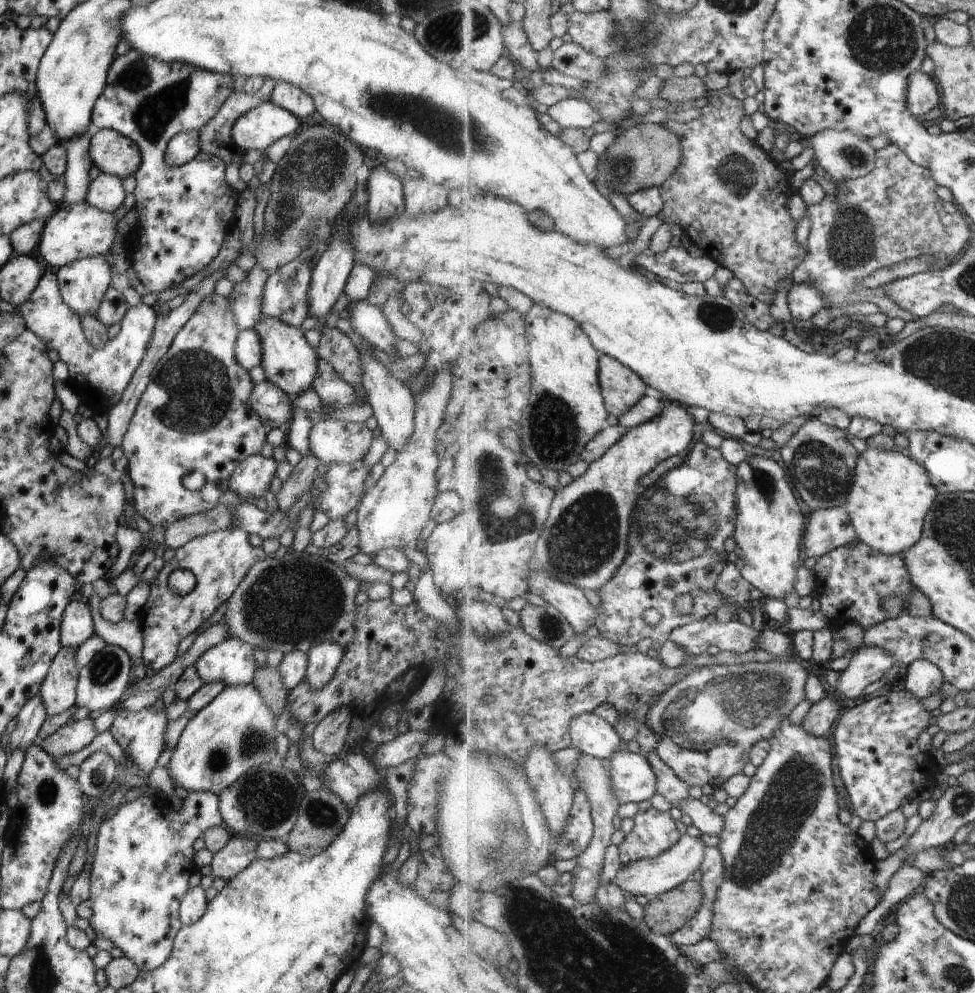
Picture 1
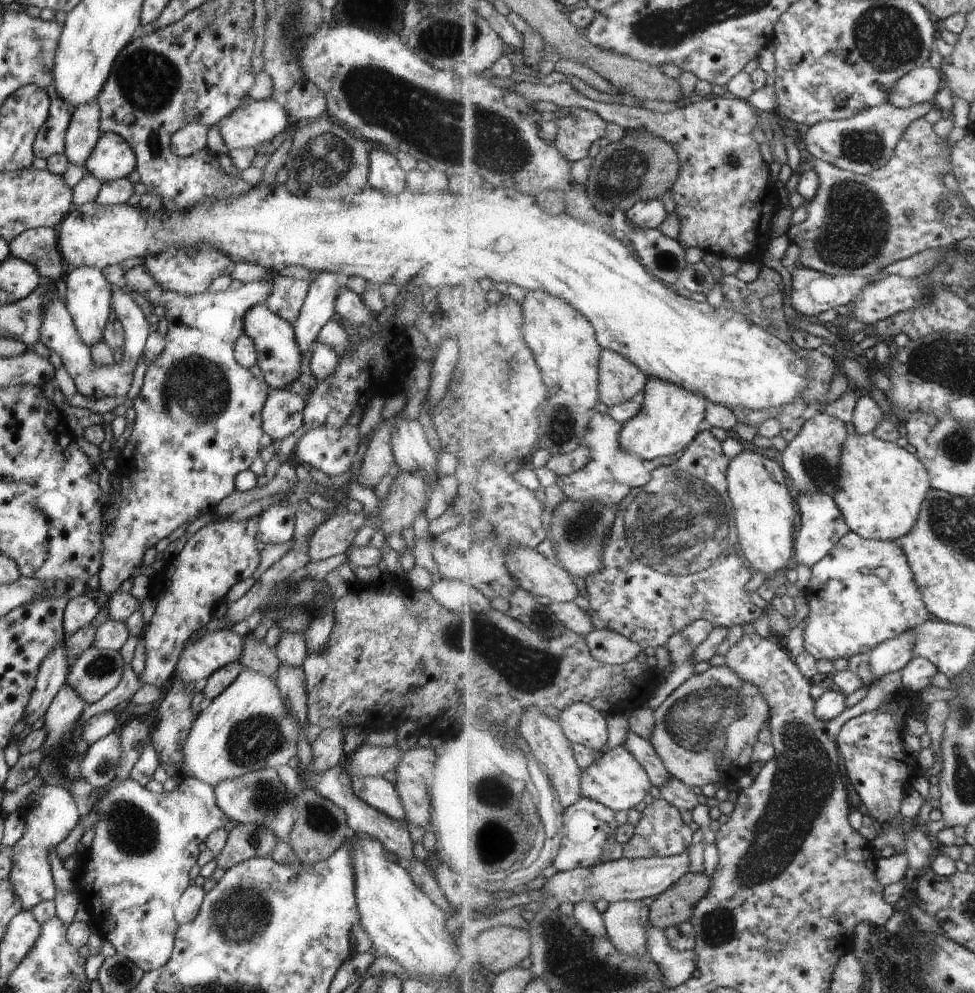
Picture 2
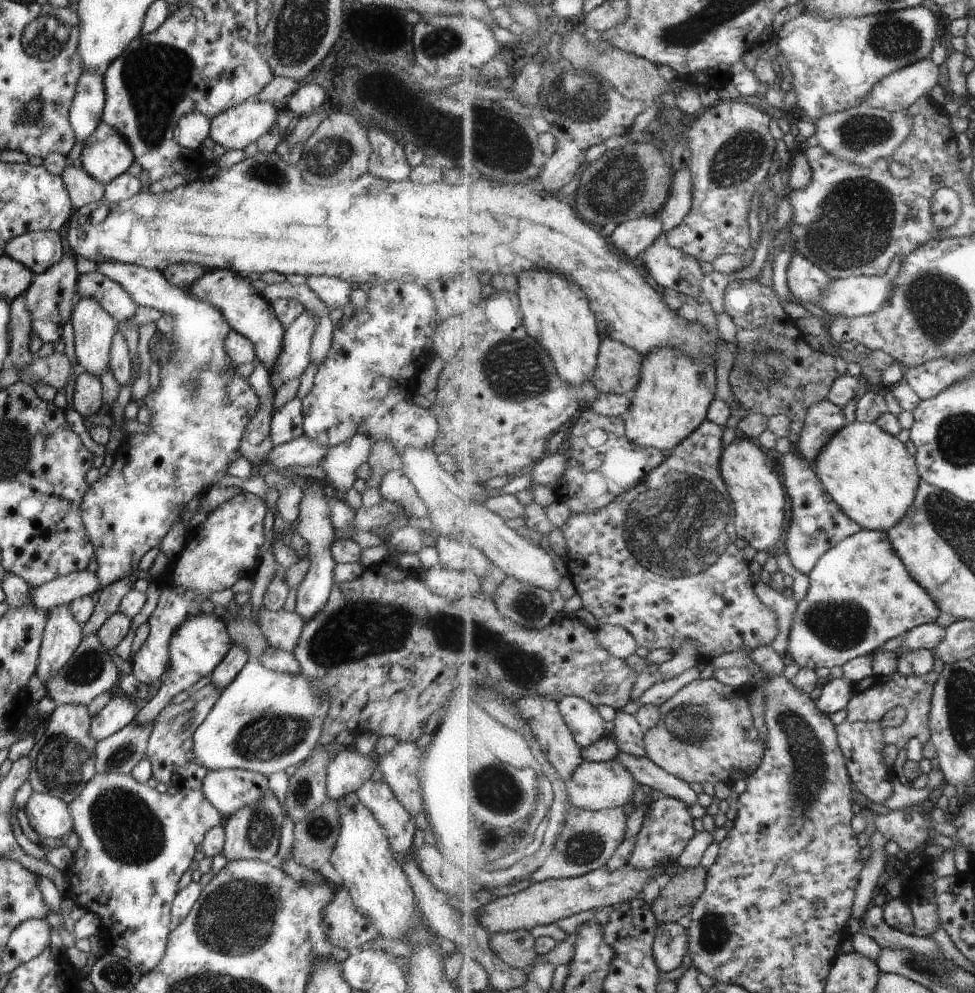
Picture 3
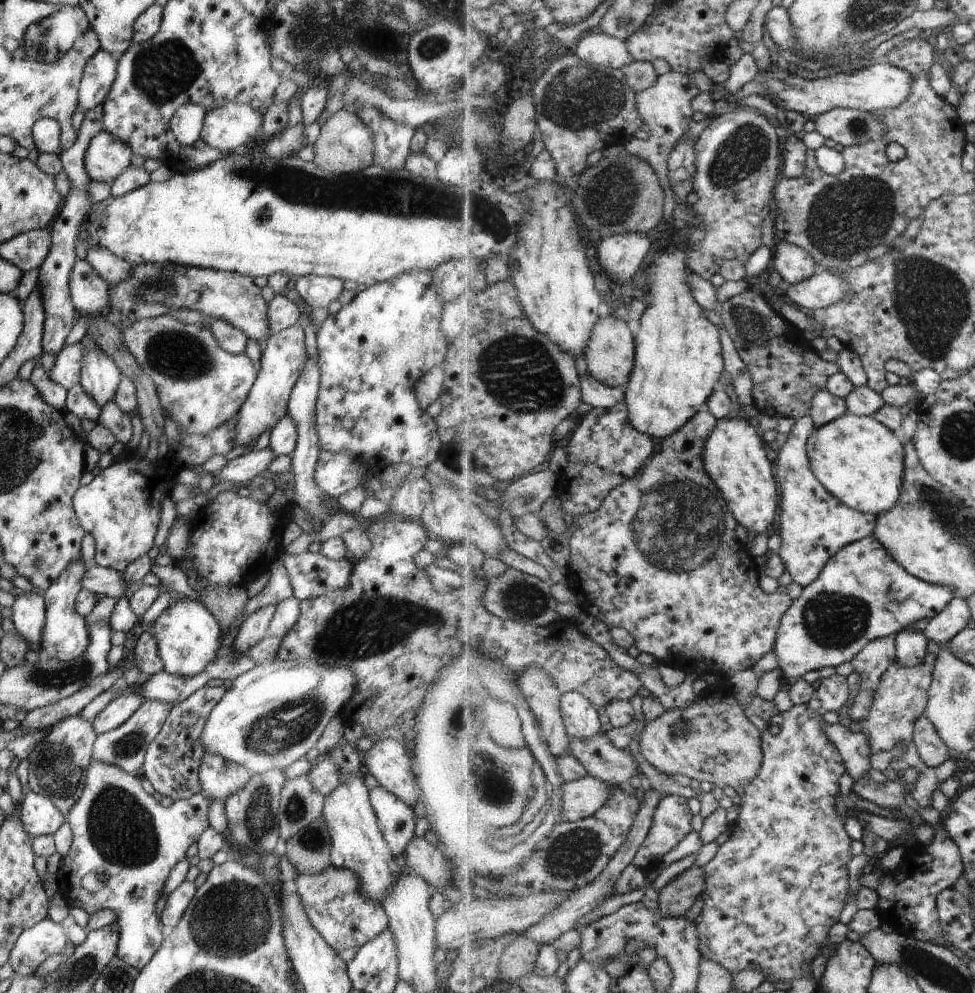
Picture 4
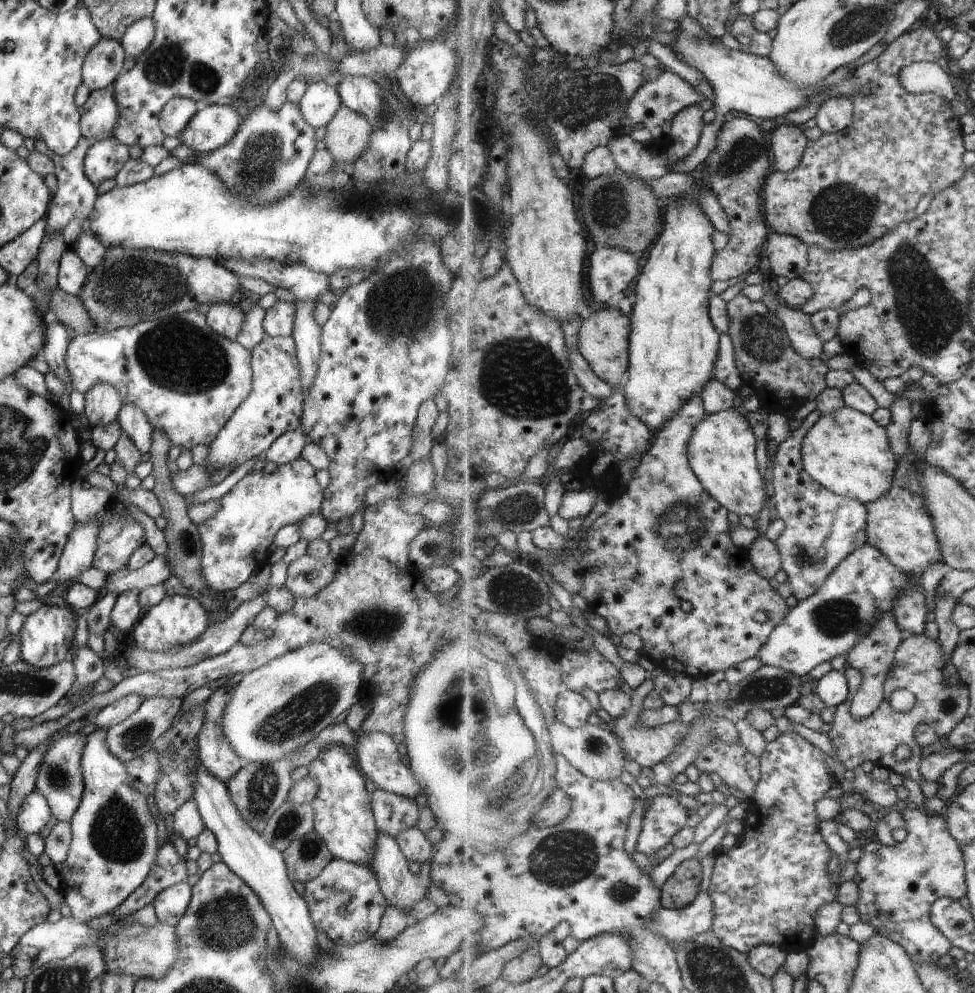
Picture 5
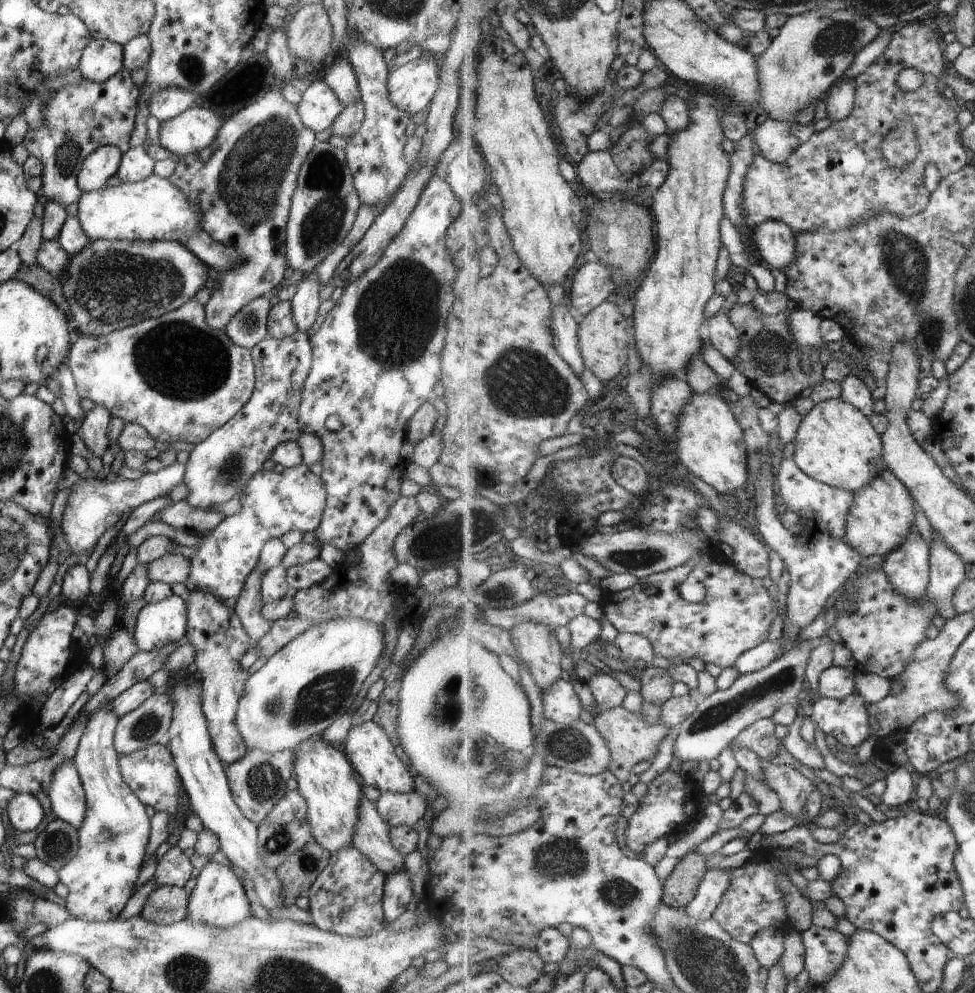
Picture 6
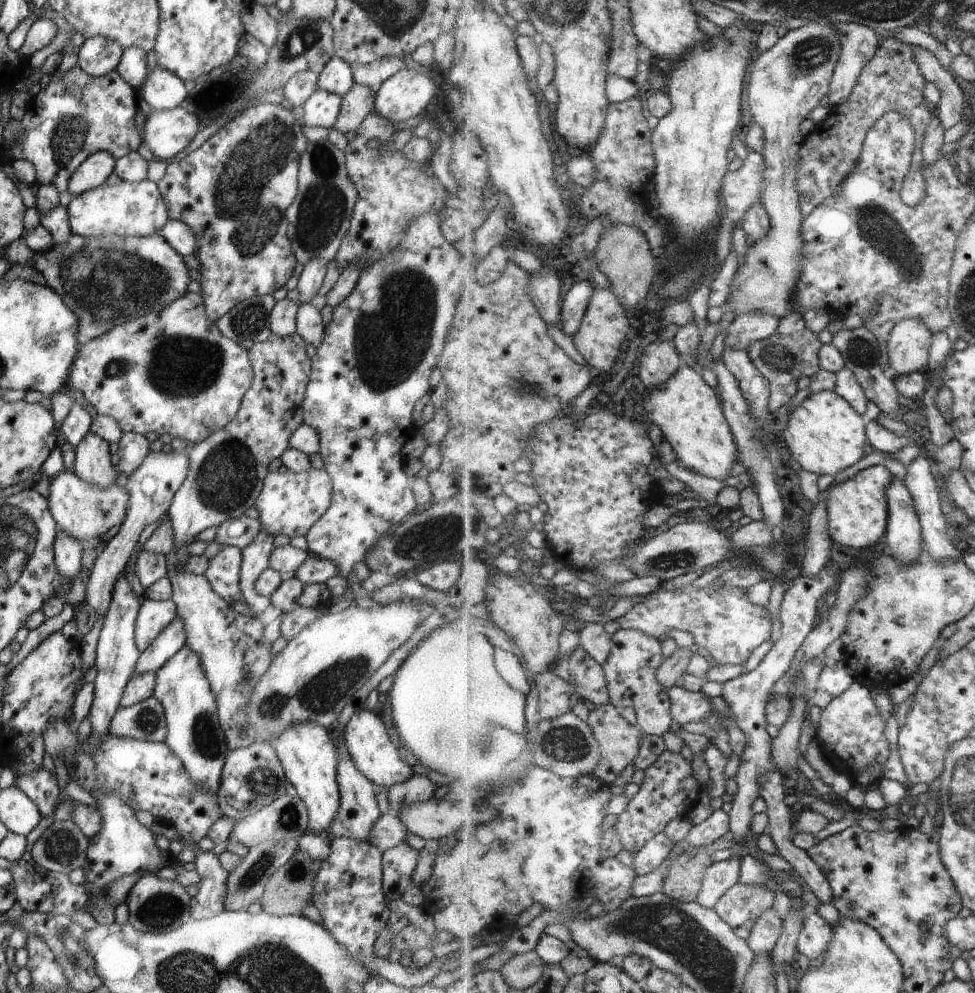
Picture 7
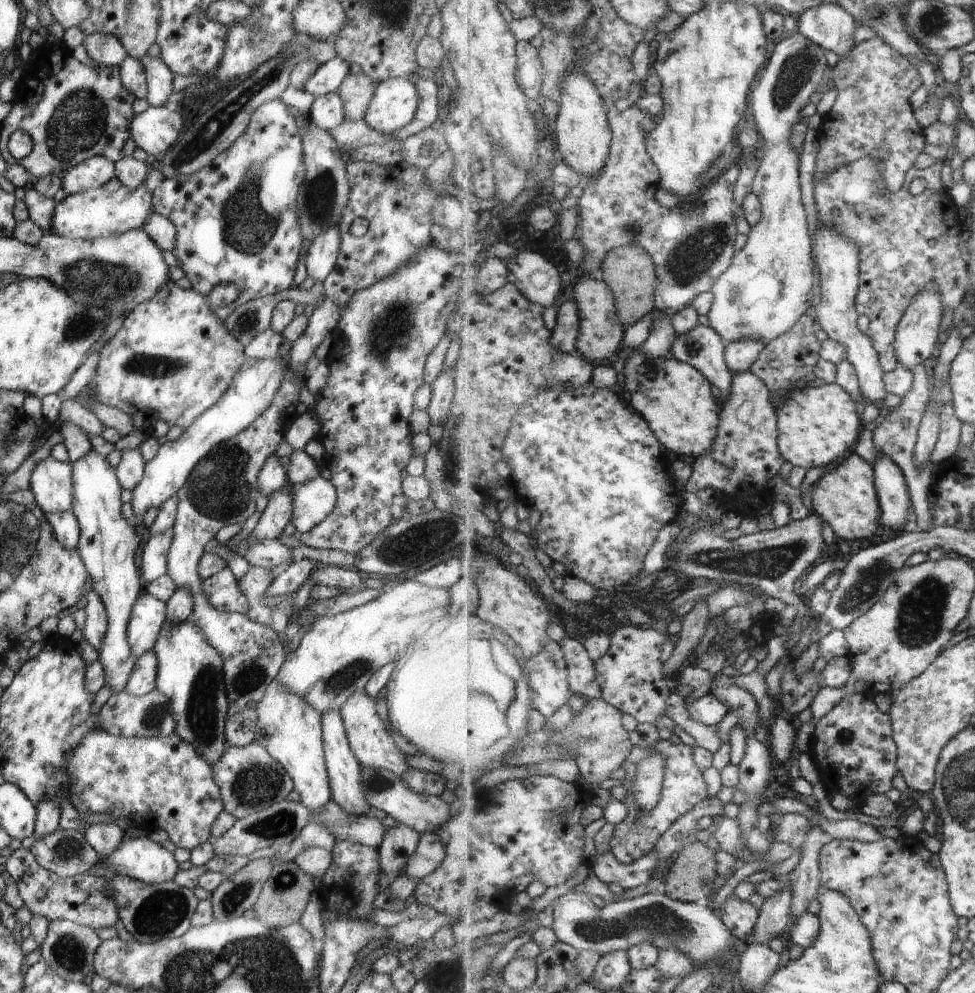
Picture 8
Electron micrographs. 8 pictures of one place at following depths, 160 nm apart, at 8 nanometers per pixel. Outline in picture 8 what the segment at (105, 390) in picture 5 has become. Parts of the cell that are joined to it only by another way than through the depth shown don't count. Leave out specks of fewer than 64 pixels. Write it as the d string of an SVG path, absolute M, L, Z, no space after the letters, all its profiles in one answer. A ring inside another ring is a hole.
M92 449L75 462L70 462L70 466L73 490L71 511L80 531L76 550L89 577L88 585L97 592L106 611L107 627L97 650L98 662L103 668L103 686L107 686L111 694L117 694L124 690L137 660L137 657L131 654L131 648L125 639L125 630L131 608L143 591L135 566L139 530L133 530L129 526L130 521L120 514L122 489L115 477L113 466L107 463L106 458L102 458Z

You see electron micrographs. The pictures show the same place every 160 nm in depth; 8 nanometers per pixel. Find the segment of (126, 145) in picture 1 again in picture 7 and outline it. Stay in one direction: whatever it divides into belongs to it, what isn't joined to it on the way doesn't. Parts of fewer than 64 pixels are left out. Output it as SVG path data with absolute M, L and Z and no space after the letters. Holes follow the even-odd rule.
M104 150L91 153L69 177L67 192L72 196L84 193L86 190L103 185L105 179L112 173L114 158Z

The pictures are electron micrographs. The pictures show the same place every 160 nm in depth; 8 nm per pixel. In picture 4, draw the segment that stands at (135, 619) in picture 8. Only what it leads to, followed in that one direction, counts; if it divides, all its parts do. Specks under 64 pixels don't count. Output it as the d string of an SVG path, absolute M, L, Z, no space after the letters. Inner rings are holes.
M175 596L171 604L161 611L151 625L143 626L142 629L145 630L145 628L149 628L152 632L163 669L174 675L193 676L203 670L203 667L219 654L219 648L221 648L222 630L213 615L205 605L184 597Z

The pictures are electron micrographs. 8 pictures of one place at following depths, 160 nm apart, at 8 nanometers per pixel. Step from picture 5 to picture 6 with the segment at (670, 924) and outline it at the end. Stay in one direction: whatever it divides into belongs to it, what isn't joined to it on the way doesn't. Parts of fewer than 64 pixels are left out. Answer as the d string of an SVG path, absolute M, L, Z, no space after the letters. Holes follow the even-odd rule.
M709 869L701 881L697 896L687 906L691 916L697 921L713 917L729 890L731 879L728 869Z

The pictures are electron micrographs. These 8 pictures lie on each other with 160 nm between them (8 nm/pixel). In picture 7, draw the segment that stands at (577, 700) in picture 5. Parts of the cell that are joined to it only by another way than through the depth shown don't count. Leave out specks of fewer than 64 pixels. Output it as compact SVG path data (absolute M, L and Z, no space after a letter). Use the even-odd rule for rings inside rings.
M554 666L540 675L534 675L531 684L536 688L543 719L551 720L572 711L571 693L575 690L569 682L555 674Z

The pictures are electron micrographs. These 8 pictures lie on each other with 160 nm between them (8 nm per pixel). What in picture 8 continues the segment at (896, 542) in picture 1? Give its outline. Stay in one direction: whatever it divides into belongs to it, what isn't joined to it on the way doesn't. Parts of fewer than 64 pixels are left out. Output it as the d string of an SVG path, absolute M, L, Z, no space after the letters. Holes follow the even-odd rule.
M824 384L817 388L798 386L783 406L776 410L779 426L780 454L791 465L832 469L849 456L859 441L863 429L859 404L839 384Z

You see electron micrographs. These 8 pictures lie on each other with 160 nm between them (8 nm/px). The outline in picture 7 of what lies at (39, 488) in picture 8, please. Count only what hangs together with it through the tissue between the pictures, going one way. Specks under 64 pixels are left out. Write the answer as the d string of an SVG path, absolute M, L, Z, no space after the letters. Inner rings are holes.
M65 469L65 471L50 477L47 490L47 508L56 522L57 529L61 528L67 531L72 537L81 540L84 545L89 542L91 537L101 536L110 527L120 524L129 498L126 487L120 488L113 484L102 489L84 483L70 469Z

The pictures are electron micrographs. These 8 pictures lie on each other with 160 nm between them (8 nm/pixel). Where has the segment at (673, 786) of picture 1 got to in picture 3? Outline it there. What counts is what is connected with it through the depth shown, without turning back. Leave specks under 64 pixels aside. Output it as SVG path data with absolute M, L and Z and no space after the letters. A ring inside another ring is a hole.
M616 711L613 731L613 737L621 751L638 757L647 757L644 739L646 731L634 715L627 711Z

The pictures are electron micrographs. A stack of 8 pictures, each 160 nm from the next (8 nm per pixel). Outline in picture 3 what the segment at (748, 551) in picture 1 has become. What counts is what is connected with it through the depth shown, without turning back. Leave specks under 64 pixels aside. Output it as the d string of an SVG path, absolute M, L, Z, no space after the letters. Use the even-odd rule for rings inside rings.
M740 434L736 441L724 445L720 471L737 509L737 536L757 551L775 550L787 524L786 488L783 488L781 476L775 470L775 462L761 450L757 442L751 442L747 436Z

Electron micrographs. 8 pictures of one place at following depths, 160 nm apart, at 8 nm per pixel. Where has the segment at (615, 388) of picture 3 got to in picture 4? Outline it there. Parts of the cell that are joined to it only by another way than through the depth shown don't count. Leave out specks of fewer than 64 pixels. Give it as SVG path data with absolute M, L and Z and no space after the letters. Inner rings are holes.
M605 312L592 332L591 341L583 354L587 370L605 386L625 388L636 366L636 340L623 320Z

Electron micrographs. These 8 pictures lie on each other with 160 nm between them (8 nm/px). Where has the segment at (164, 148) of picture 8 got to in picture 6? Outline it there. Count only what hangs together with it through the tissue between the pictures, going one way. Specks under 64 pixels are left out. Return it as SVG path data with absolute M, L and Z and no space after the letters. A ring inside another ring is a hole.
M189 107L176 117L159 123L158 145L182 157L207 146L220 129L214 112L201 107Z

